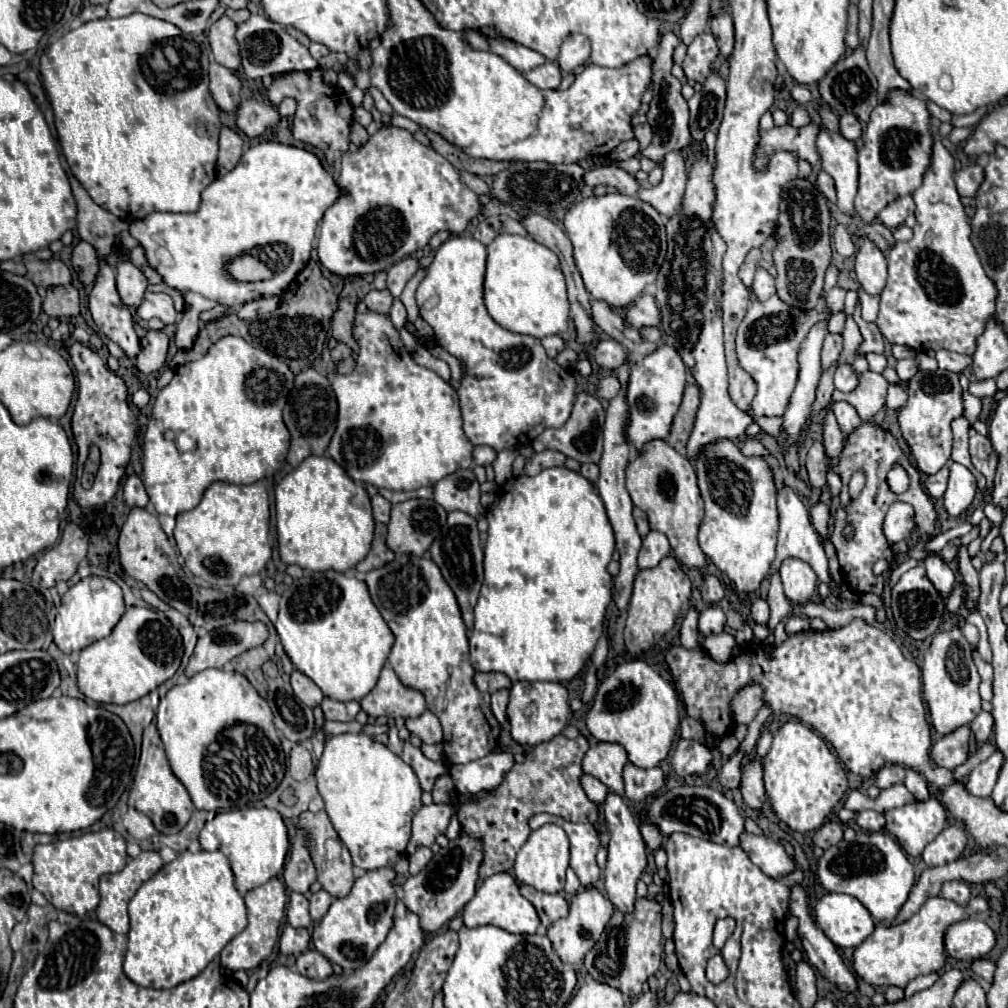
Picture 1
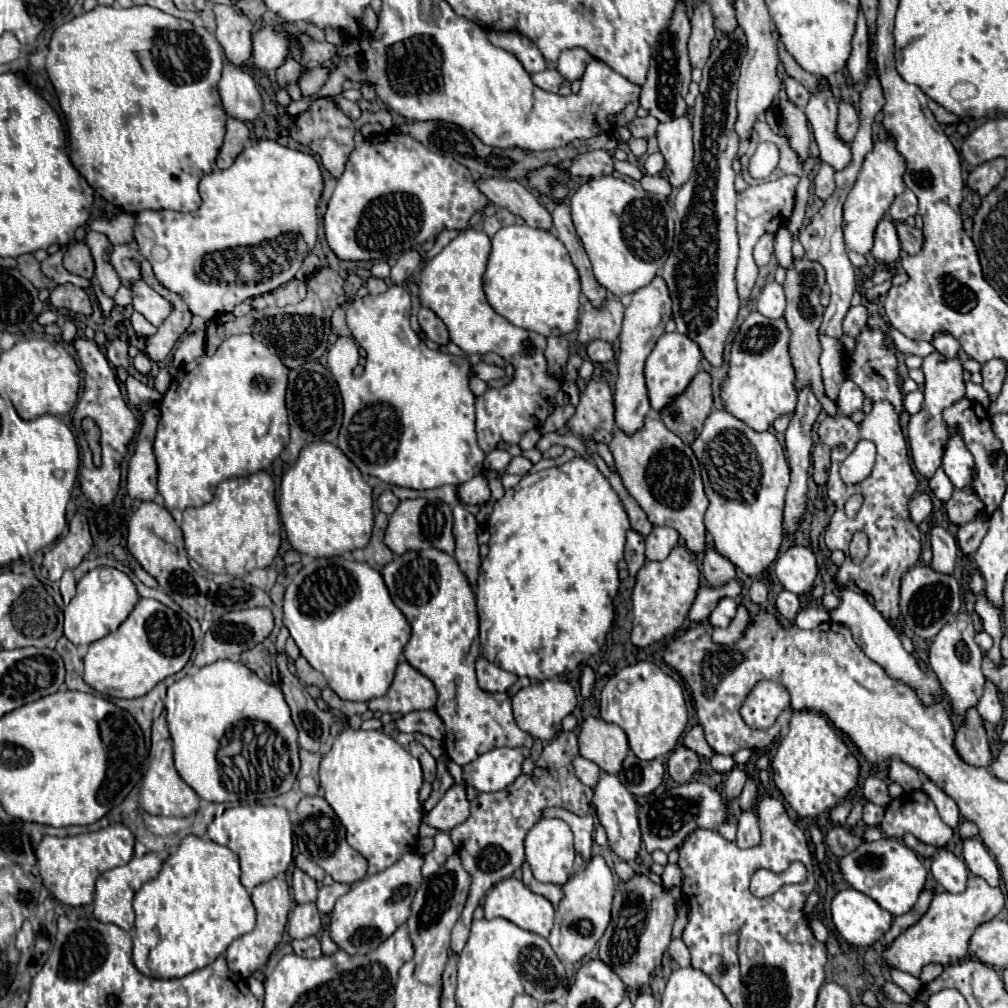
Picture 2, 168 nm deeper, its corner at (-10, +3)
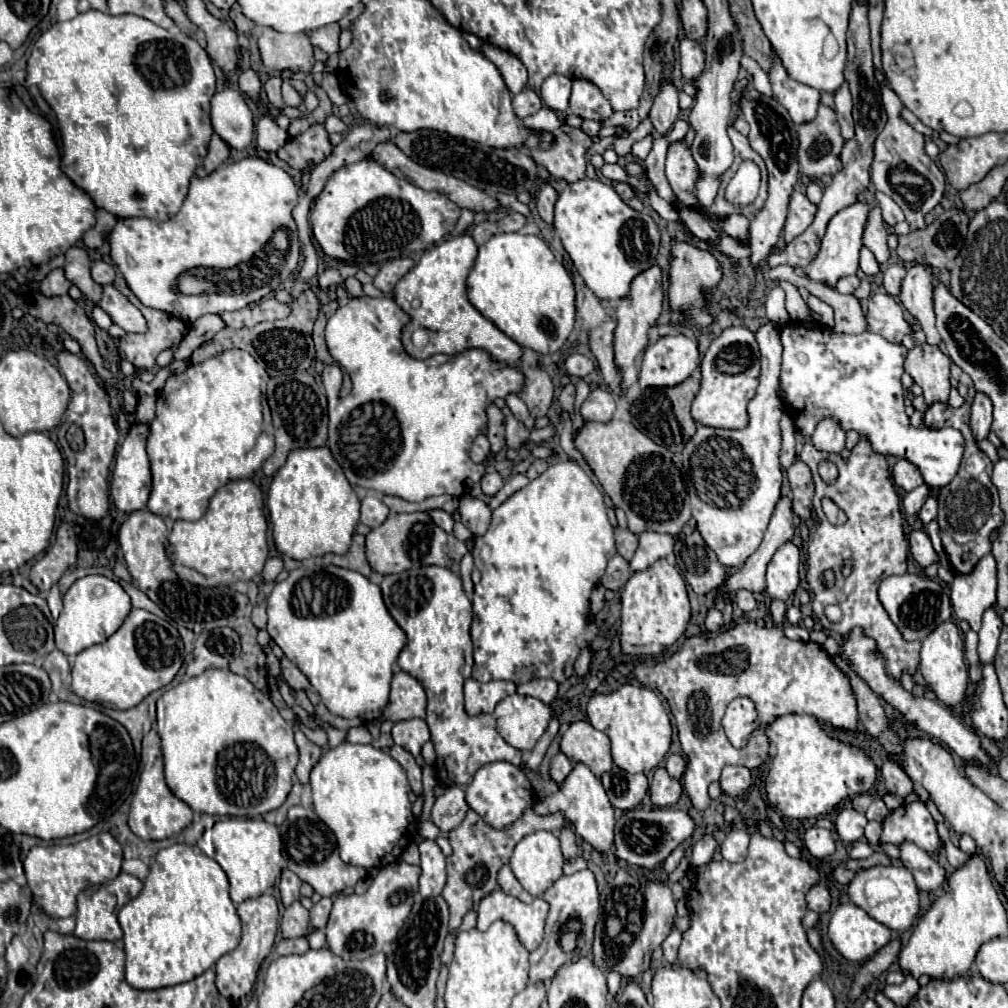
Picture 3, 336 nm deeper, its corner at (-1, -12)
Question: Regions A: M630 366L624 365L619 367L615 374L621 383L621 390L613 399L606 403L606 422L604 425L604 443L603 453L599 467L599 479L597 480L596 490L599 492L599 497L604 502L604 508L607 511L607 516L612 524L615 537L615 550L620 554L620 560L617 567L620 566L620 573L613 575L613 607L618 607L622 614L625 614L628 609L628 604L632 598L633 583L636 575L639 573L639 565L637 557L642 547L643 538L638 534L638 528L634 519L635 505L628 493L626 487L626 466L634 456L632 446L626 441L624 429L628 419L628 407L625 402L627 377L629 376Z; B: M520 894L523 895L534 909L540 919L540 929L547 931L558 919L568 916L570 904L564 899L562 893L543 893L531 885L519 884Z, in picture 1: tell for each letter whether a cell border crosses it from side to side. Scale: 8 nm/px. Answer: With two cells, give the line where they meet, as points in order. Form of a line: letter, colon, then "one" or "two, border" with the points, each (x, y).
A: one
B: one

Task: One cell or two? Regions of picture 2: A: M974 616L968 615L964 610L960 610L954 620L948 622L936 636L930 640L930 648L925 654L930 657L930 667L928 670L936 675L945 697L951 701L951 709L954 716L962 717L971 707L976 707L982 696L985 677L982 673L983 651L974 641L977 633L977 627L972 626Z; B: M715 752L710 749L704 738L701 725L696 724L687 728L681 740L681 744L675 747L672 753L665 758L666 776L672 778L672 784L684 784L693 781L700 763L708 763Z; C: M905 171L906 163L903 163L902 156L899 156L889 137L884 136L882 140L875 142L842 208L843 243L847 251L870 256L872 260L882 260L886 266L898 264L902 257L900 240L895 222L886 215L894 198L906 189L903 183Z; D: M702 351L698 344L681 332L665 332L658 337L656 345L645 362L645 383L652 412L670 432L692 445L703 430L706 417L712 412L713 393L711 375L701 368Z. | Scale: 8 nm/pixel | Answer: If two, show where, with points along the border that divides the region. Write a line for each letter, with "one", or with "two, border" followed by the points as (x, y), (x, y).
A: one
B: two, border (681, 744), (691, 749), (702, 761)
C: two, border (885, 215), (877, 223), (874, 230), (870, 255)
D: two, border (701, 368), (691, 378), (685, 388), (655, 413)

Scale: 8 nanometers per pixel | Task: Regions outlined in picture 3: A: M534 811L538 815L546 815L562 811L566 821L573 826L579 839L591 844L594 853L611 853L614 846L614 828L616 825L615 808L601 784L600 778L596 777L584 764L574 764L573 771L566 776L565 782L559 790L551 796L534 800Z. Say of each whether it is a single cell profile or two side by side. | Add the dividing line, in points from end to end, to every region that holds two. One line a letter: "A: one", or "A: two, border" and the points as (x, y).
A: one

